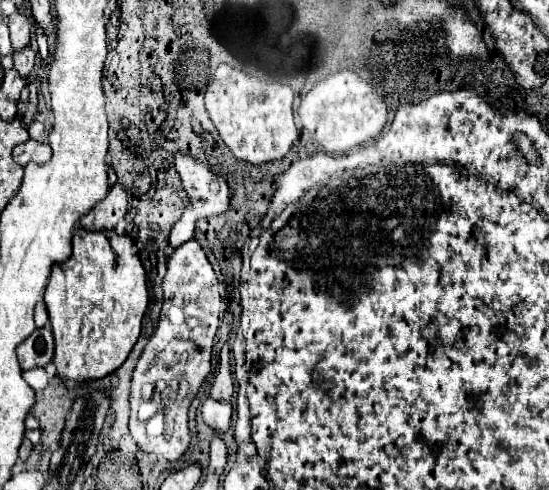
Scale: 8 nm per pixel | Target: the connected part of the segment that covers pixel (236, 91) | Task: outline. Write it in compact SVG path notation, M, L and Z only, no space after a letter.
M219 64L219 68L215 70L213 82L205 92L205 108L223 142L239 160L251 164L279 160L289 152L291 144L299 136L295 128L295 118L301 97L296 95L286 80L278 77L275 81L285 84L265 82L263 78L251 76L229 64Z

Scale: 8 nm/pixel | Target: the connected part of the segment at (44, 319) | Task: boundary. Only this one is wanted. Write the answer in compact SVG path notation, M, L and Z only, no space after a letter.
M39 300L35 306L35 324L37 324L37 328L43 328L43 326L47 326L47 322L49 322L49 314L47 314L45 302Z

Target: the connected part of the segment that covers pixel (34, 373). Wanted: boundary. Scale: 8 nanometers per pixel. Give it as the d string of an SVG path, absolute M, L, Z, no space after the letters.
M33 368L33 370L27 370L23 372L23 378L33 386L35 392L43 392L49 384L49 376L45 372L45 368Z

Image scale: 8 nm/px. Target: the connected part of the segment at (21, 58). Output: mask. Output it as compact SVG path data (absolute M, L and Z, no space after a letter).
M25 46L17 52L13 52L13 60L15 60L15 70L27 78L27 74L33 70L33 62L35 62L35 52L31 46Z

